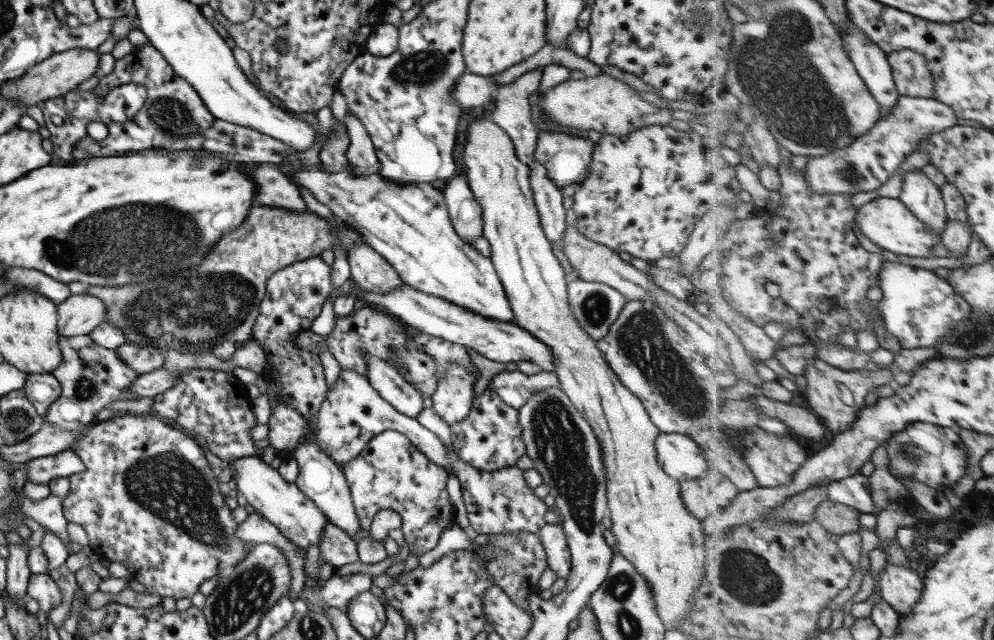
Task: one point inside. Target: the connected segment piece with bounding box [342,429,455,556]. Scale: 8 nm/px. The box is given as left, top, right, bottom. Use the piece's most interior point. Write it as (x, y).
(391, 473)

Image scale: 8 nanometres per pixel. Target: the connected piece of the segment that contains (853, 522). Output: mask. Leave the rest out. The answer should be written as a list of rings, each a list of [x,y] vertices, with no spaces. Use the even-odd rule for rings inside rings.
[[[832,499],[819,506],[815,516],[829,531],[839,536],[860,530],[862,513],[855,506],[850,506]]]

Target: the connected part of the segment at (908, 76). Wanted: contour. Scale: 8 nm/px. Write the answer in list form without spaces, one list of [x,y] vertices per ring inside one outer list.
[[[914,49],[889,54],[894,82],[900,93],[911,98],[935,99],[937,85],[927,58]]]

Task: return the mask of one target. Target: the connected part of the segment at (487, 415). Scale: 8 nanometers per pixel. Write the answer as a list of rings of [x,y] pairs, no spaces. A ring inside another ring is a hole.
[[[487,387],[480,396],[474,397],[468,416],[450,426],[453,449],[460,459],[481,471],[514,467],[518,458],[526,454],[518,415],[518,409],[508,406],[492,388]]]

